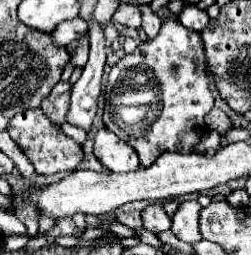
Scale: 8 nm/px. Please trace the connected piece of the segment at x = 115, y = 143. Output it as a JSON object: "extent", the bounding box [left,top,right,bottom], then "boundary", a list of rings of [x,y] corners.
{"extent":[94,128,140,172],"boundary":[[[100,128],[96,132],[94,140],[94,156],[106,166],[110,172],[132,172],[140,168],[138,154],[134,154],[134,148],[114,136],[108,128]]]}

